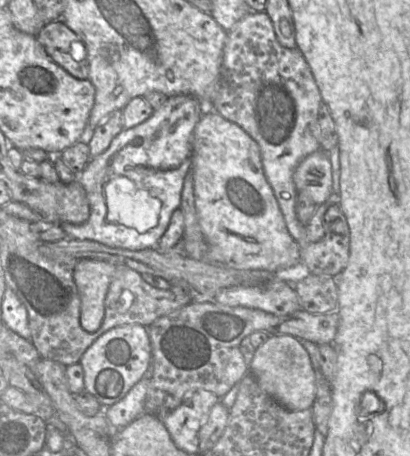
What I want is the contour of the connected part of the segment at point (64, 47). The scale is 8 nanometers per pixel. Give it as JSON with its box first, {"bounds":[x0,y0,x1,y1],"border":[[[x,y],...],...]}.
{"bounds":[36,18,89,79],"border":[[[61,18],[46,23],[36,35],[36,40],[51,60],[62,67],[70,75],[77,79],[88,79],[89,64],[87,61],[87,52],[86,58],[83,60],[77,61],[73,58],[71,54],[72,43],[81,41],[81,39],[64,23]]]}

